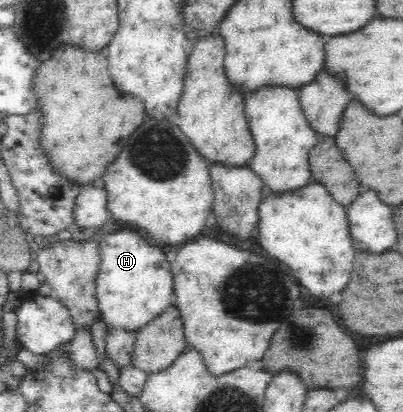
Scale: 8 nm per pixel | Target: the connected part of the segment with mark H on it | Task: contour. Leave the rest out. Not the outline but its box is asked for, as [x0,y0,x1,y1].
[94,228,172,333]

